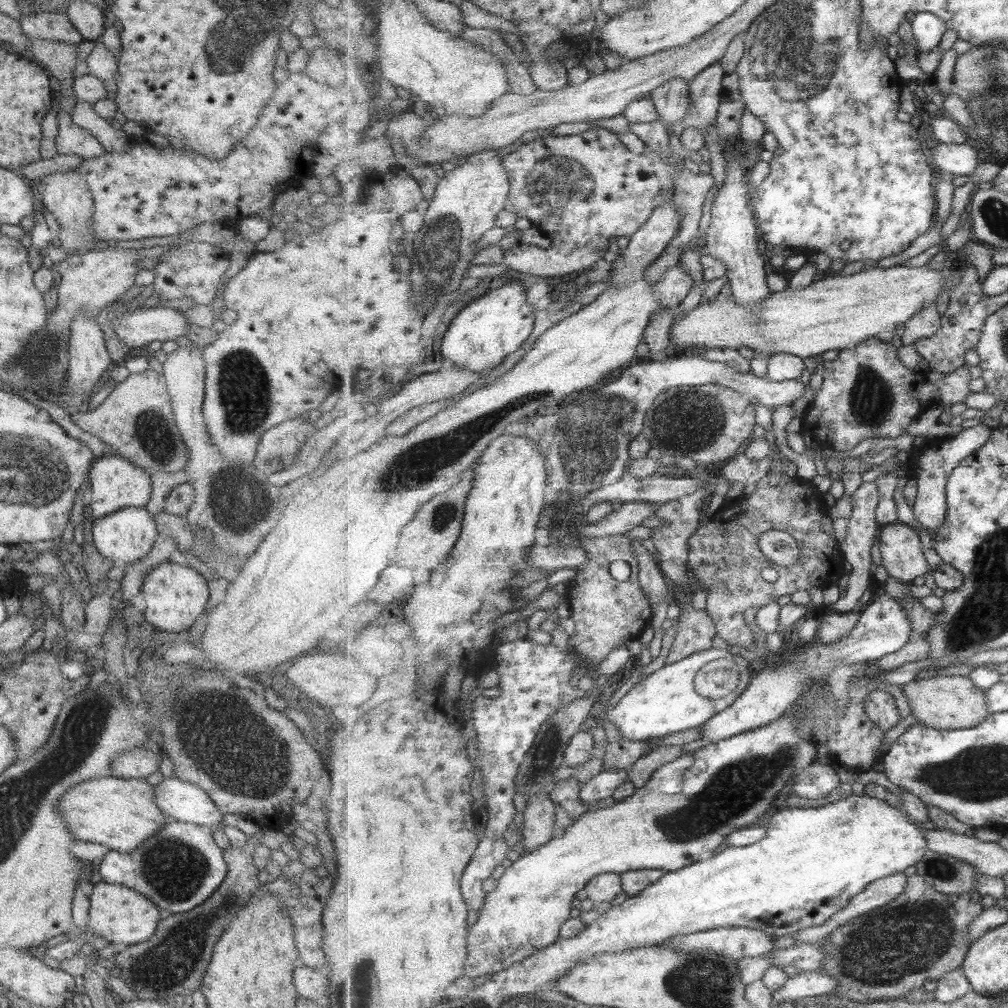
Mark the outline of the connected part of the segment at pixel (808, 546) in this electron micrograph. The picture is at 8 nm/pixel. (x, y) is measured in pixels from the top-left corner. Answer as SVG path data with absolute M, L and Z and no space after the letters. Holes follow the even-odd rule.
M796 476L793 481L784 479L781 485L774 486L766 477L757 483L756 491L750 496L725 505L724 509L721 522L711 520L691 538L689 565L694 586L700 582L702 587L710 590L706 610L716 616L720 634L733 645L750 649L757 644L757 636L749 624L749 610L761 609L773 602L780 603L785 596L795 596L814 586L823 590L838 584L848 576L845 552L838 539L824 528L830 507L826 505L824 493L811 480ZM771 530L783 530L797 538L802 551L798 564L782 567L762 550L762 535ZM766 568L774 568L779 573L775 582L764 578Z

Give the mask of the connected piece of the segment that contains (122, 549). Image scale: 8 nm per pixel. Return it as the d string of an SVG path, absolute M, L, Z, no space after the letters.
M124 507L101 519L95 519L92 532L98 552L116 564L133 564L144 558L158 538L155 518L145 507Z

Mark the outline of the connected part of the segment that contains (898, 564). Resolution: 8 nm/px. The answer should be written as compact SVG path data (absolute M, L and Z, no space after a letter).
M898 522L883 526L882 548L884 566L889 575L904 584L930 574L931 567L924 554L920 529Z

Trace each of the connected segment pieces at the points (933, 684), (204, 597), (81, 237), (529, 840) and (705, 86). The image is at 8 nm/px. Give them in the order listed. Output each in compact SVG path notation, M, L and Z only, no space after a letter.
M937 676L918 679L903 686L911 701L913 716L918 723L940 730L956 730L979 727L991 714L987 703L987 691L980 688L971 676Z
M165 560L158 564L156 568L145 574L145 579L142 580L142 594L144 595L144 602L146 602L146 609L143 612L145 619L159 629L168 631L169 633L178 633L182 630L190 630L193 628L194 621L200 614L204 612L204 608L209 599L208 582L204 576L192 567L186 567L178 563Z
M75 170L48 174L47 182L40 197L60 226L57 242L61 243L65 250L70 251L70 254L92 251L93 248L96 248L99 238L91 229L95 204L88 183Z
M542 793L528 802L525 830L521 841L527 853L536 853L560 834L557 827L557 807L552 794Z
M720 61L691 82L692 108L686 117L685 126L704 132L708 130L708 126L718 121L723 95L726 92L726 75L726 69Z

